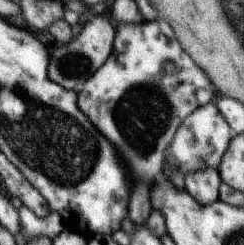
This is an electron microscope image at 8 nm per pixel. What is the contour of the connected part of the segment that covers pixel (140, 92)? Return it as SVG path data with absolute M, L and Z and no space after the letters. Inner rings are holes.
M164 19L135 24L120 22L114 28L114 51L96 73L84 81L80 89L80 109L84 109L84 115L92 119L92 125L96 125L126 159L135 186L131 189L126 217L142 228L152 210L150 185L162 176L166 165L164 152L184 119L197 107L212 101L214 85L198 67L194 67L196 63L182 51ZM166 63L172 63L176 71L166 73ZM114 119L120 119L120 133Z

